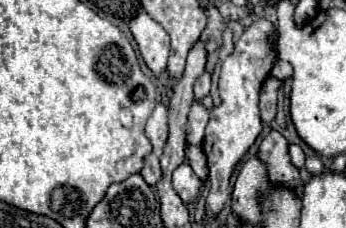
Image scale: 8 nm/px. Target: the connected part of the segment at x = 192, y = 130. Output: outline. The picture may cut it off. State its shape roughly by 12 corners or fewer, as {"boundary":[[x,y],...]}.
{"boundary":[[199,101],[187,119],[189,145],[201,145],[209,111]]}

